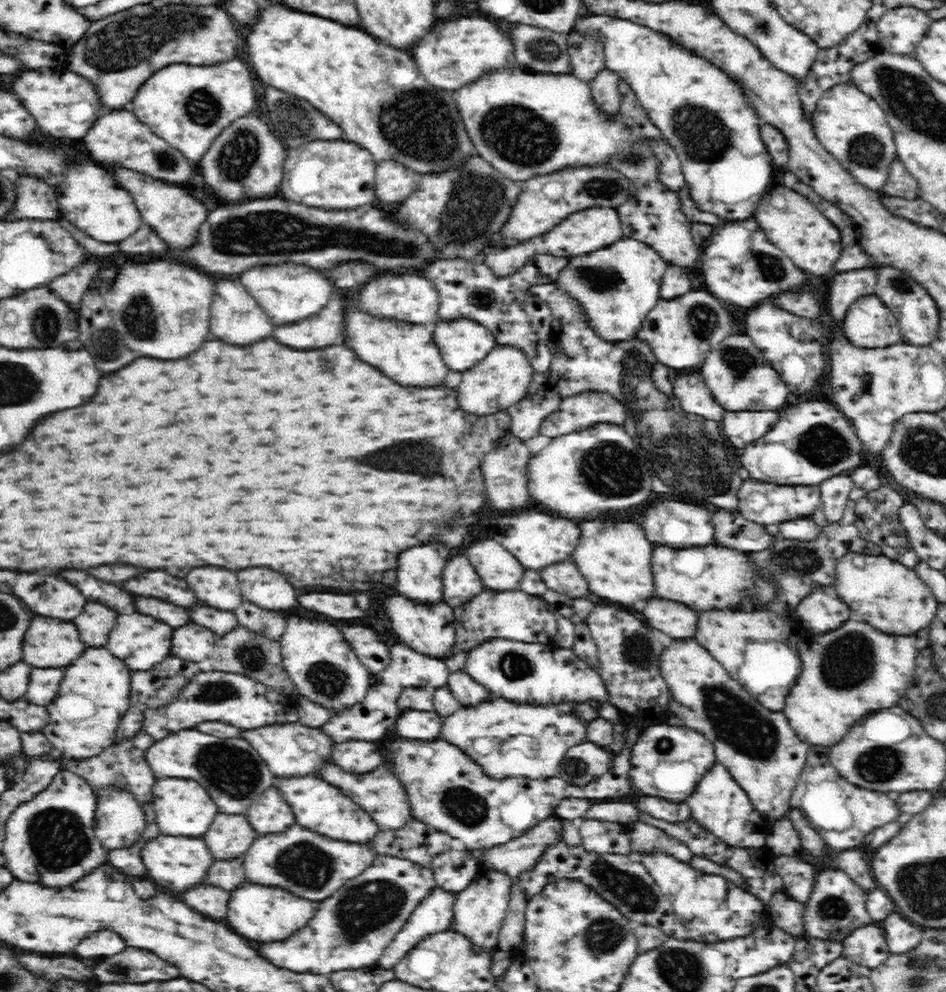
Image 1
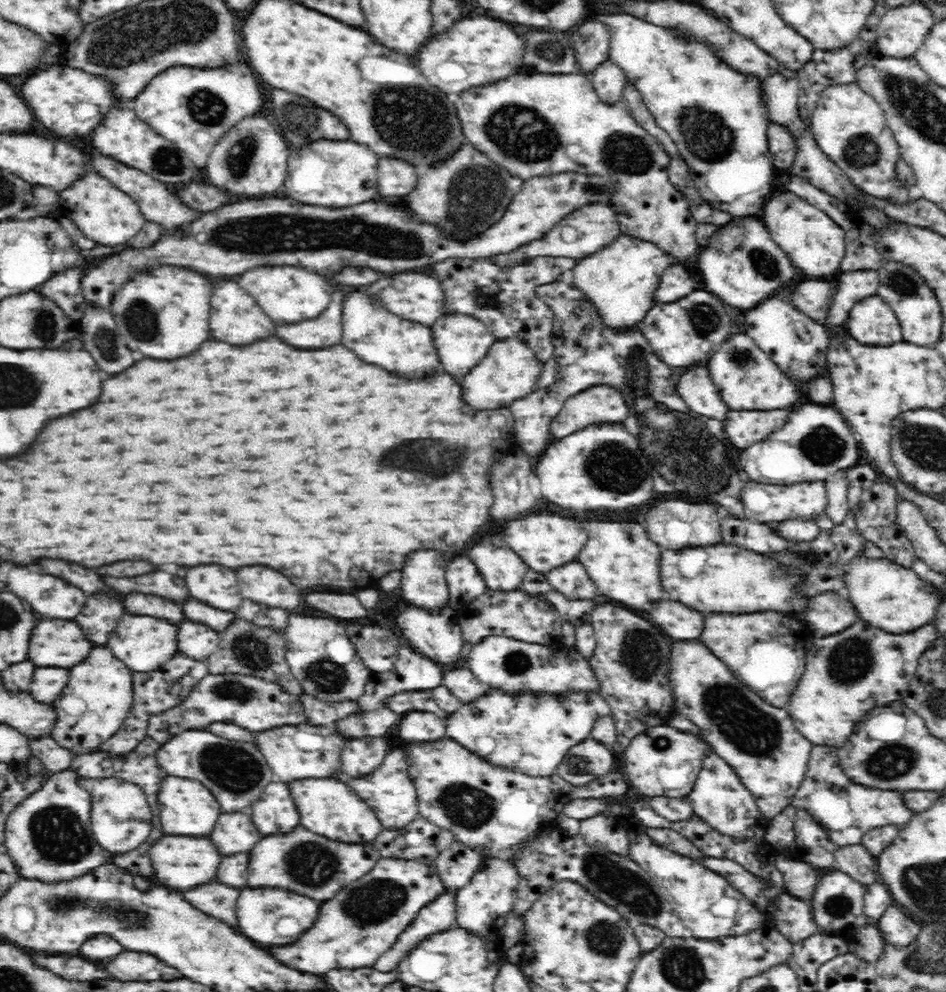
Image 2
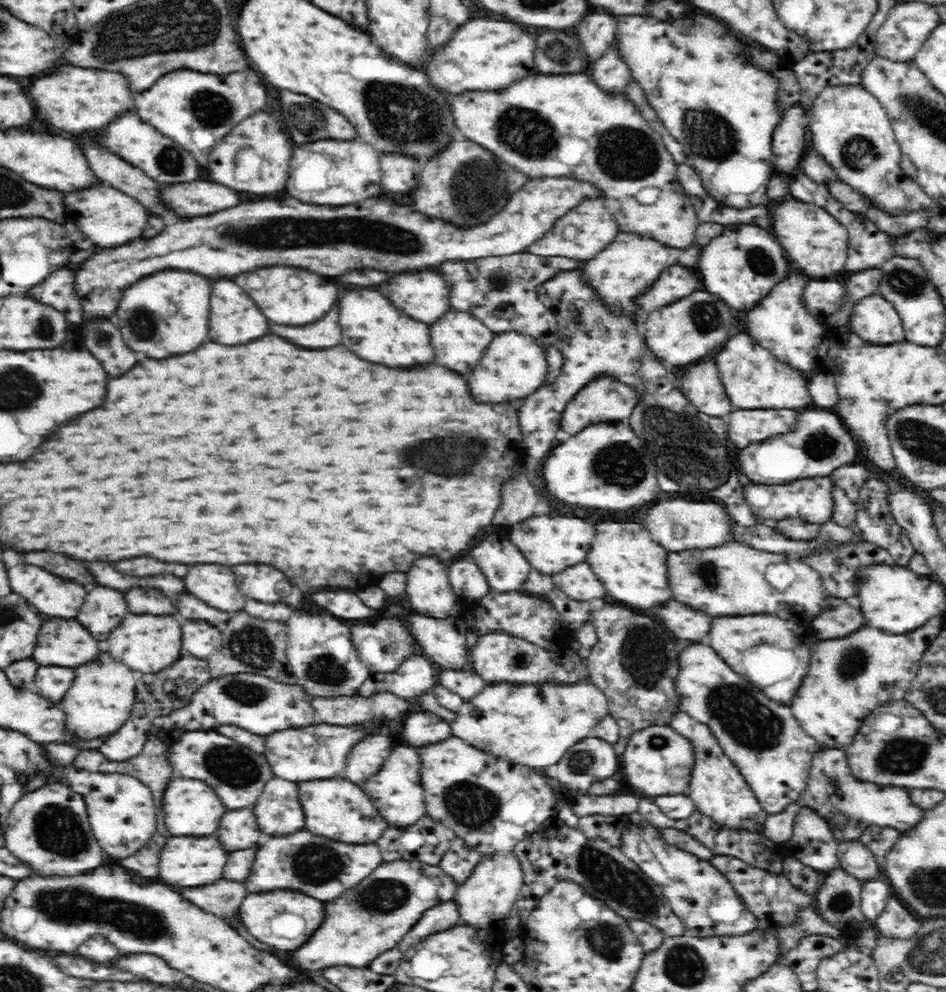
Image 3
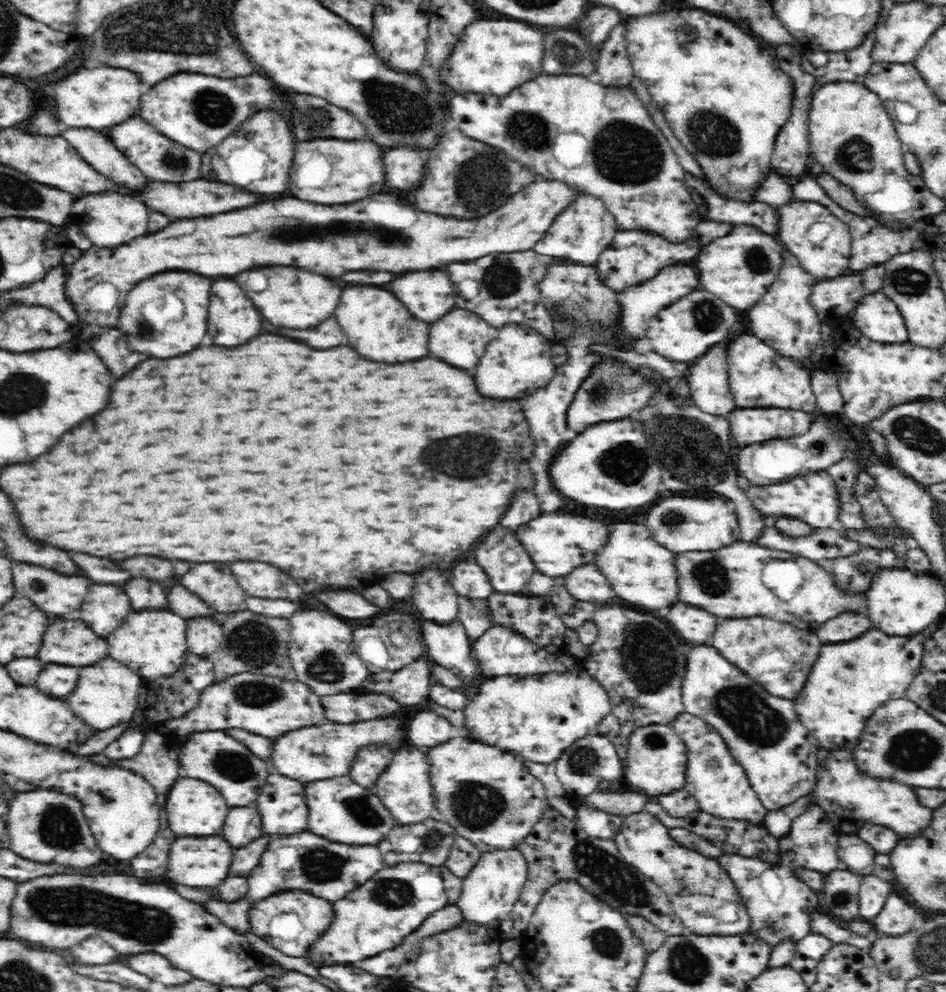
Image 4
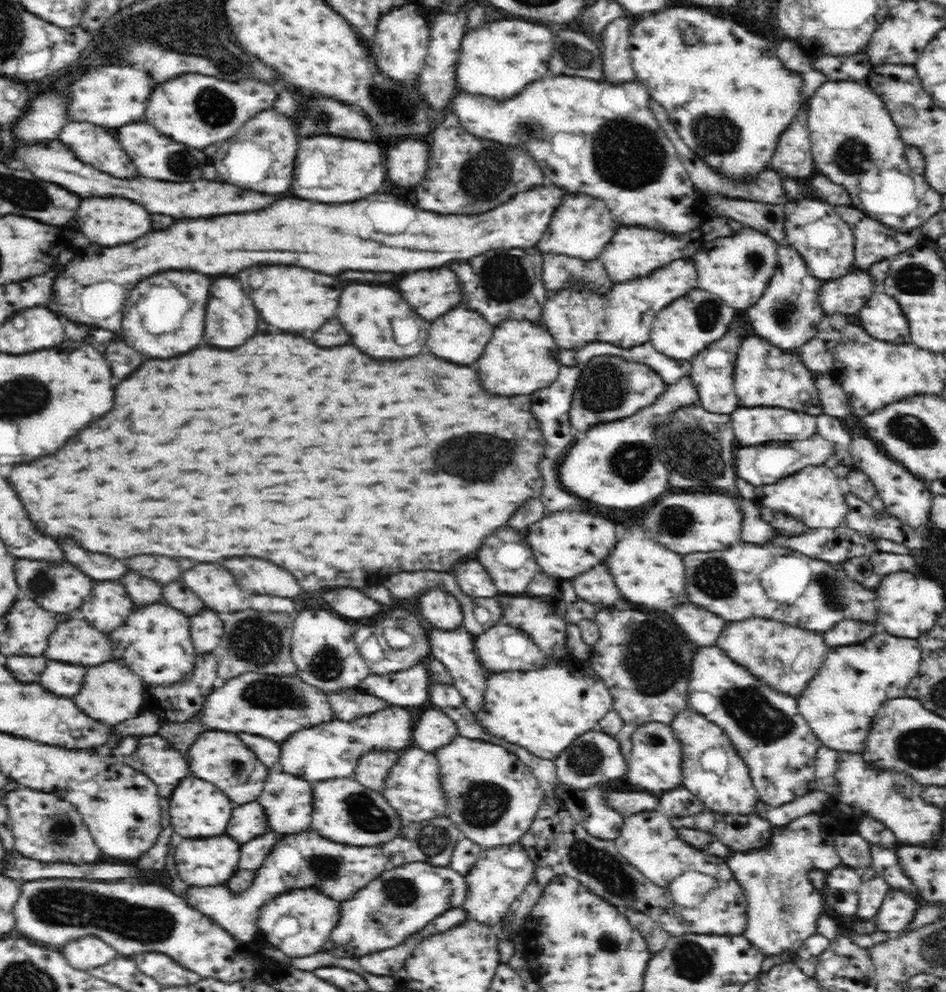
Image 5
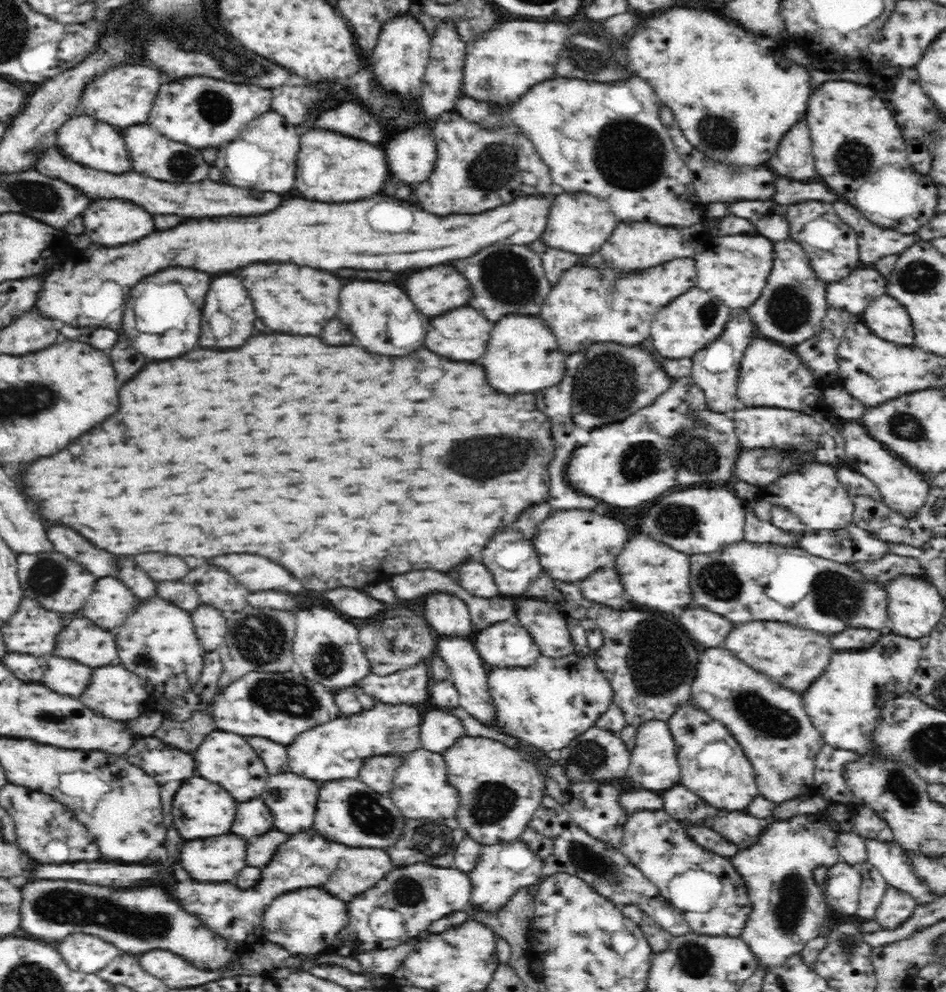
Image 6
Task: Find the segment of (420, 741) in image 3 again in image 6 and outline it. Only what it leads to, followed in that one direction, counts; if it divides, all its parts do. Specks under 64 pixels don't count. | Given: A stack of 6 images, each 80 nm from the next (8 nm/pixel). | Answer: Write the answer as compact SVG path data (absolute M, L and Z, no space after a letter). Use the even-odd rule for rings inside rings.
M432 710L425 714L420 730L422 746L426 750L442 753L456 744L458 738L466 736L462 719L448 710Z

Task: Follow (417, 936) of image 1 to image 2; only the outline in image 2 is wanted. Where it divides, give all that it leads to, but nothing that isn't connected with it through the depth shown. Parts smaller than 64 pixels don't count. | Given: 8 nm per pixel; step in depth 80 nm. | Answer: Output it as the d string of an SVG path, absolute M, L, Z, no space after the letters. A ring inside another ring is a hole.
M444 894L440 898L436 898L434 902L430 902L421 912L418 912L416 920L410 924L410 930L406 928L402 933L402 938L398 938L394 948L388 950L386 954L382 954L374 968L378 972L392 972L400 960L412 950L416 948L418 942L422 942L426 936L442 932L442 930L450 930L458 925L456 920L456 897L454 894Z

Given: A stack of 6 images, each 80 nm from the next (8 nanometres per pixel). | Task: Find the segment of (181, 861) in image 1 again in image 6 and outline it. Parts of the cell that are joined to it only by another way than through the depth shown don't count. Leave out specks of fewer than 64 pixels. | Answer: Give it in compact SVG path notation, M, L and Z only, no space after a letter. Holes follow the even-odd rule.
M226 834L210 840L188 842L182 850L184 866L192 878L206 882L236 880L246 868L248 842L238 834Z

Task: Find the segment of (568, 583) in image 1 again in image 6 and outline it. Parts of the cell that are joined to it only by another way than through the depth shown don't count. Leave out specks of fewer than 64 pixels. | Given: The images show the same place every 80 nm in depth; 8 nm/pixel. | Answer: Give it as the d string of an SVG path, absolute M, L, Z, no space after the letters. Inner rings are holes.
M598 570L594 578L586 578L586 582L580 582L580 586L588 600L608 604L616 610L628 610L632 606L632 598L620 584L616 570Z

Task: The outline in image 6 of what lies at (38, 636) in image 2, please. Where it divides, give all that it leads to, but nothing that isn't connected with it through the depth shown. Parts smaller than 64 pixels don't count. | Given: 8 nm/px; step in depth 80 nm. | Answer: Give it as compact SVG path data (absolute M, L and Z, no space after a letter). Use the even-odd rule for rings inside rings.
M90 618L72 620L62 638L58 640L58 650L54 654L66 654L66 658L78 658L78 662L86 662L86 666L102 668L118 660L116 638L112 632L98 628Z

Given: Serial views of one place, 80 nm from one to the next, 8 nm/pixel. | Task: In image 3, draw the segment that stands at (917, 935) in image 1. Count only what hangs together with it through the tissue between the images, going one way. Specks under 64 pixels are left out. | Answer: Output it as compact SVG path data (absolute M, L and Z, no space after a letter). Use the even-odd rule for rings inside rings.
M897 896L889 898L884 910L871 923L880 936L908 938L921 927L922 919L916 916Z

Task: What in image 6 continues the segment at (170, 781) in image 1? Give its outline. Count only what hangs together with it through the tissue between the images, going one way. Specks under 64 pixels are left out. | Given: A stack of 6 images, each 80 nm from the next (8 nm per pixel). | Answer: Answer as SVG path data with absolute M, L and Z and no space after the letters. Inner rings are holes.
M190 778L186 780L186 786L178 790L178 798L174 798L174 824L186 840L196 838L212 838L212 836L224 836L232 830L234 818L236 818L238 802L232 798L222 786L206 780L206 778Z

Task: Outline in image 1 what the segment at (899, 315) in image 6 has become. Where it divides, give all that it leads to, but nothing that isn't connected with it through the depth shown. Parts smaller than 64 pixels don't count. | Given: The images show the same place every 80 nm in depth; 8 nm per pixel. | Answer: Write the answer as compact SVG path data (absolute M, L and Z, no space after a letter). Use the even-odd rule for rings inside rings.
M868 295L850 306L843 320L848 340L862 348L882 348L902 343L894 314L878 296Z

